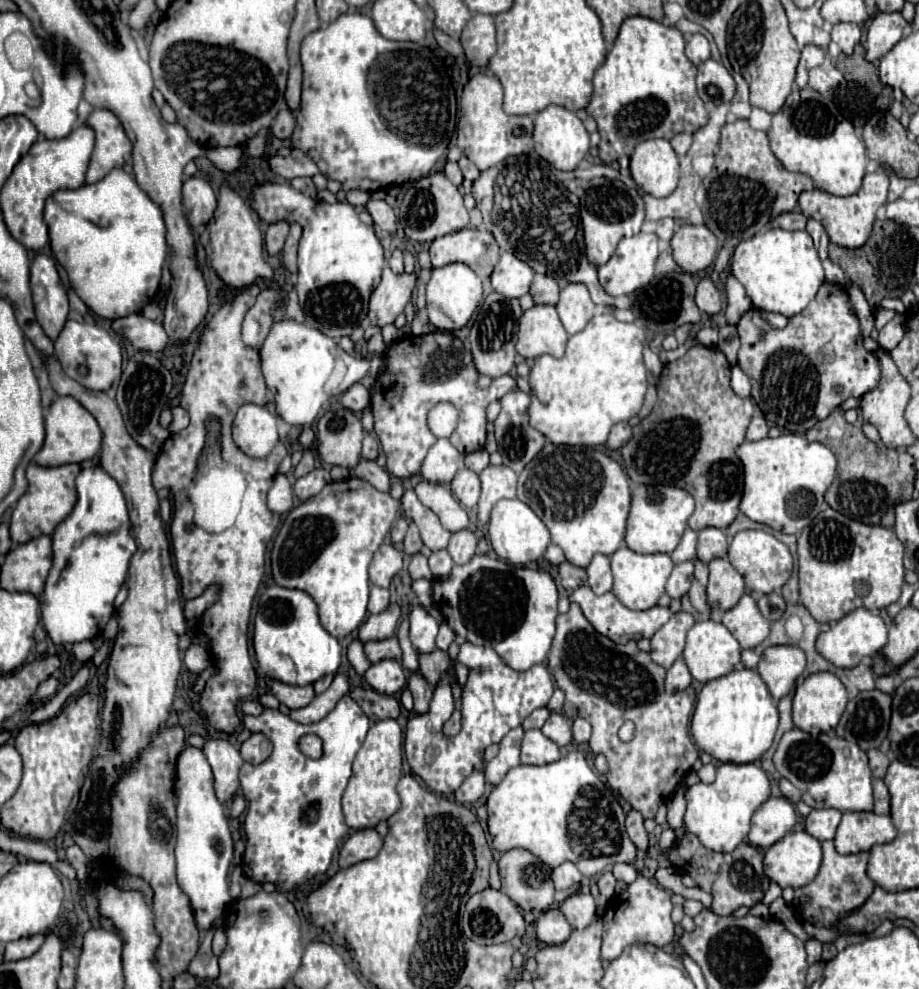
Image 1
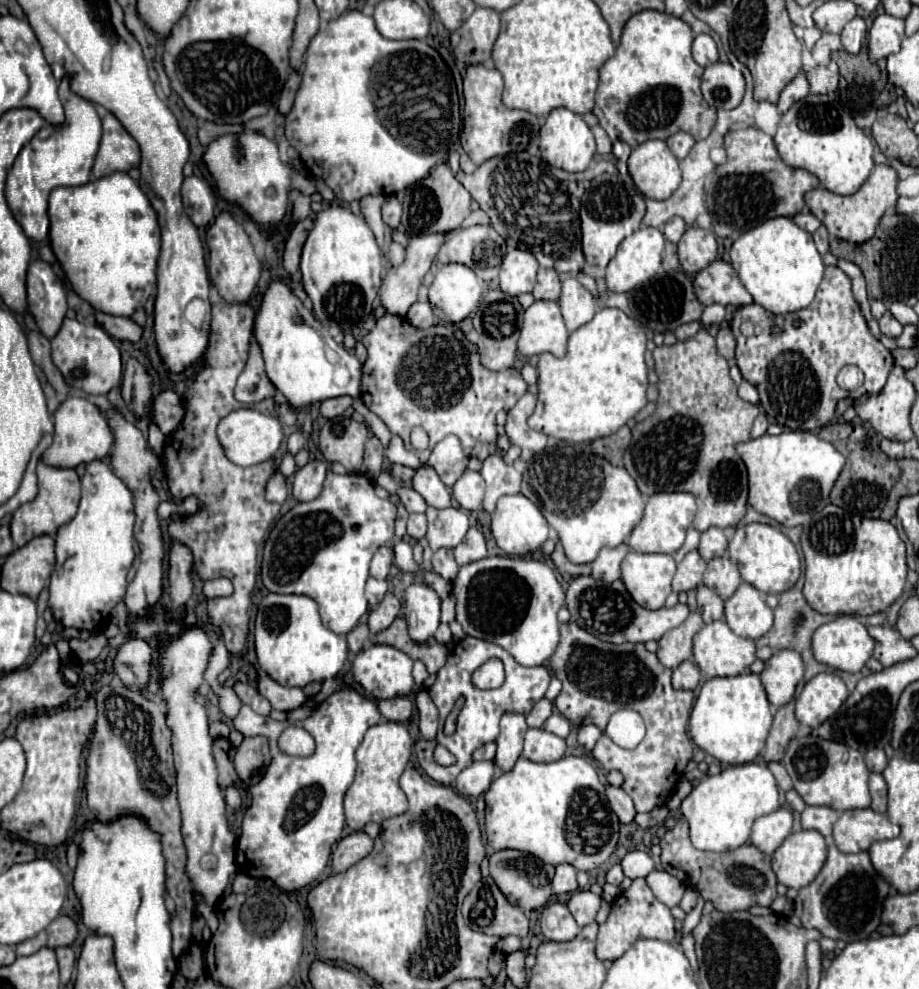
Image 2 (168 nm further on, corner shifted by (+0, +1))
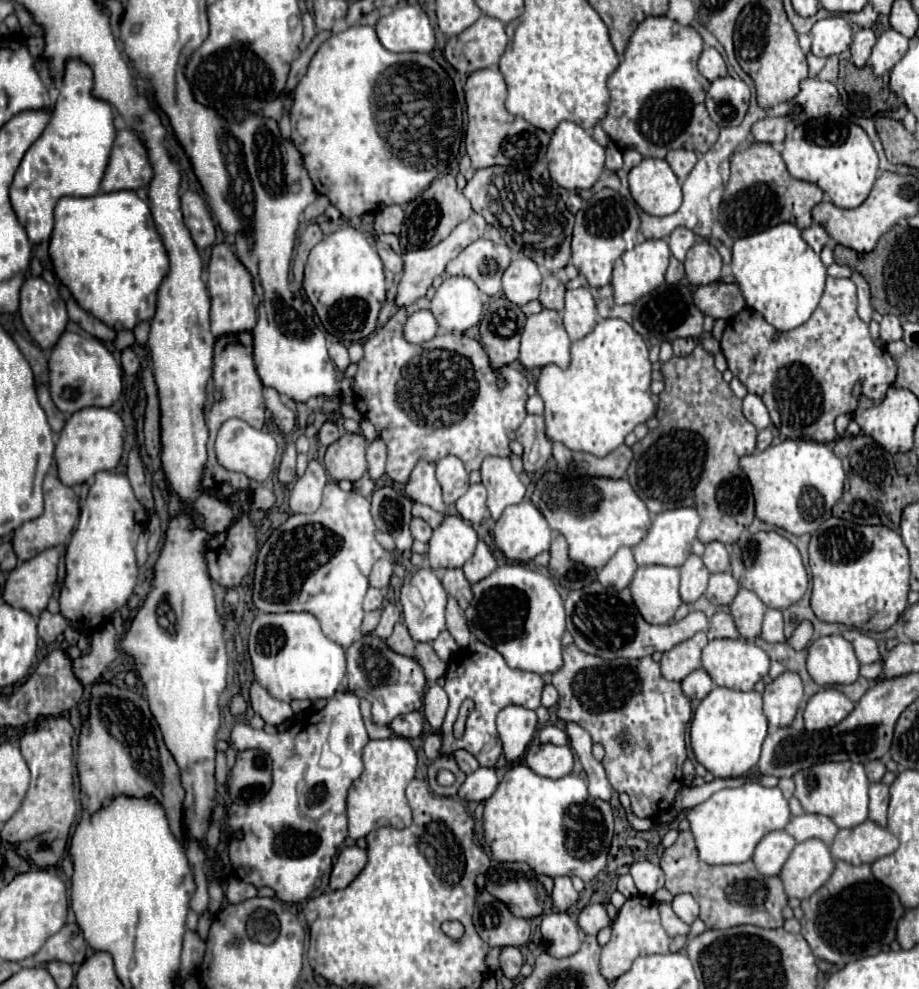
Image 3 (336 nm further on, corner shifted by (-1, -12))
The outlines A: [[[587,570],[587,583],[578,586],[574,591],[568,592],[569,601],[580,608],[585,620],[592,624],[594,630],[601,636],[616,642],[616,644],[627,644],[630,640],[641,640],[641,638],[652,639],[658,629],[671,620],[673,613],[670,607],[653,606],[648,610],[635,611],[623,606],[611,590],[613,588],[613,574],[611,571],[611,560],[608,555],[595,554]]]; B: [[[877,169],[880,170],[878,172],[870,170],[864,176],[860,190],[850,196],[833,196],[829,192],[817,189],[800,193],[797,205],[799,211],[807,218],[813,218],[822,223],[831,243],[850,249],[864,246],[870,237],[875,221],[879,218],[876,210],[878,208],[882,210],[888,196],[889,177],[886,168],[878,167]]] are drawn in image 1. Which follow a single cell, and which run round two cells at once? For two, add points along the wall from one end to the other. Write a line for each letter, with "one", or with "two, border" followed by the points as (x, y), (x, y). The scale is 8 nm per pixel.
A: two, border (586, 585), (599, 594), (610, 591)
B: one

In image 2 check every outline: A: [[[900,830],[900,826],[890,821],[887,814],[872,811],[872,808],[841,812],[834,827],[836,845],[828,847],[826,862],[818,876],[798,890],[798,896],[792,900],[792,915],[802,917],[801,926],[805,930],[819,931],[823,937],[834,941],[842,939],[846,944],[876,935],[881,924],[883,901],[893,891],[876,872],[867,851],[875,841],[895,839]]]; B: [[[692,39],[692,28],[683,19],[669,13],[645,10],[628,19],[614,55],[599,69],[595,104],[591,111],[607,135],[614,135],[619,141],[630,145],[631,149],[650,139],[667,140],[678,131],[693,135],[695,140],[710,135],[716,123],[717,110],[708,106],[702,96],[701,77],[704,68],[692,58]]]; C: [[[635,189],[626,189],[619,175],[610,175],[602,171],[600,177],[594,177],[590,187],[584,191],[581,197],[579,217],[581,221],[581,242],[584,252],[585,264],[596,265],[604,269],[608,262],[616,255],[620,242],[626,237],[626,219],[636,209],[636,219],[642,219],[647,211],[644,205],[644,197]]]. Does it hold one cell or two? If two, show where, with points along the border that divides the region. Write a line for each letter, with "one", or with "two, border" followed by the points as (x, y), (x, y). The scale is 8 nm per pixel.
A: two, border (836, 845), (839, 850), (846, 853), (866, 851)
B: one
C: one

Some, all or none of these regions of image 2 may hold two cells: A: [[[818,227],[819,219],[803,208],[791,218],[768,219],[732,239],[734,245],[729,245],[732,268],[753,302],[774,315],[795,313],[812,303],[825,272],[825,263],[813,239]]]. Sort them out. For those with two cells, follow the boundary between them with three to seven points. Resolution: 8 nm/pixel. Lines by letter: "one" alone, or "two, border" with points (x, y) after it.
A: two, border (791, 217), (801, 228), (812, 234)

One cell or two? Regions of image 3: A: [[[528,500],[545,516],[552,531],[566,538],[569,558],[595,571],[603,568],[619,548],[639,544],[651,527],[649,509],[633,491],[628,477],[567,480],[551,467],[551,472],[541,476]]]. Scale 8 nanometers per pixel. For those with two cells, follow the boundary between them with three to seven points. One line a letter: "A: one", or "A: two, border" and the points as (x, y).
A: one

